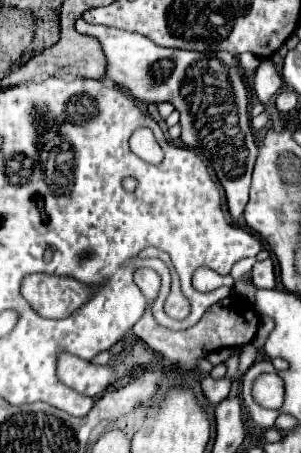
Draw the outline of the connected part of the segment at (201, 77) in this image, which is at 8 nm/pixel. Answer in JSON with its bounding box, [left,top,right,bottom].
[76,17,258,221]

